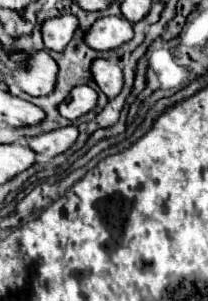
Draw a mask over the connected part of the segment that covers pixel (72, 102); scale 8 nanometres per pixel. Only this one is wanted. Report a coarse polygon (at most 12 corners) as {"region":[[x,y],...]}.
{"region":[[75,87],[59,105],[63,117],[75,121],[95,111],[97,91]]}

